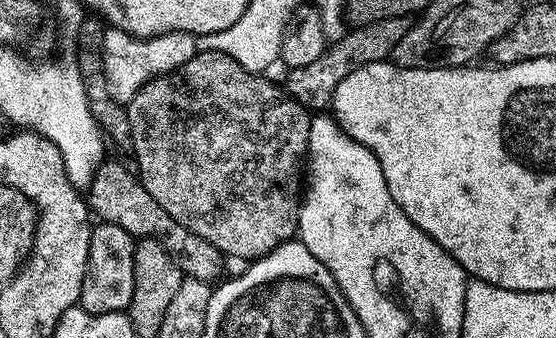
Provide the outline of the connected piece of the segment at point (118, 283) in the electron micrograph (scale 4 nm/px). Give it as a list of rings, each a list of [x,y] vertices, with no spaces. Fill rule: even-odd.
[[[99,222],[90,232],[88,245],[88,265],[84,273],[80,305],[88,313],[116,313],[126,311],[132,301],[134,276],[135,236],[130,235],[120,225]]]

